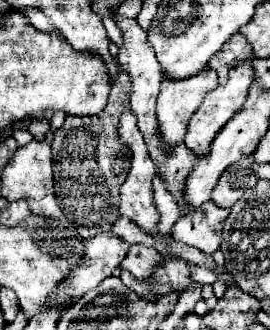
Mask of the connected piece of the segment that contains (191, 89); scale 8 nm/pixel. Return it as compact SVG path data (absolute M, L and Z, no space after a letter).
M204 69L202 73L188 77L188 79L182 79L182 81L168 81L168 79L162 81L156 117L158 117L158 137L160 137L164 149L170 149L170 147L180 145L184 141L186 125L188 125L190 117L202 105L206 93L210 93L216 85L218 85L218 79L216 79L216 71L212 71L212 69Z

